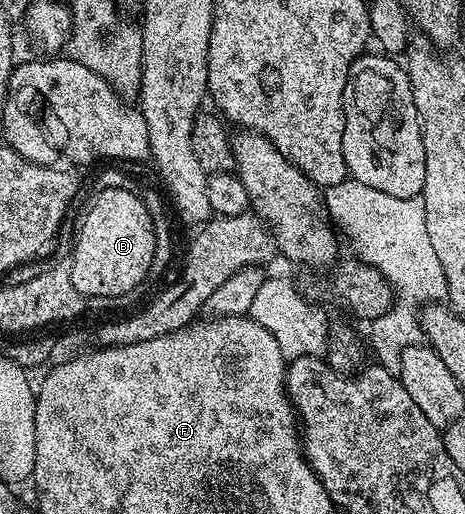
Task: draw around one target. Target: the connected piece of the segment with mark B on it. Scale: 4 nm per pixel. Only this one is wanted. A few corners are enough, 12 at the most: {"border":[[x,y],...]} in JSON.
{"border":[[101,188],[72,253],[85,299],[148,281],[155,231],[139,192]]}

